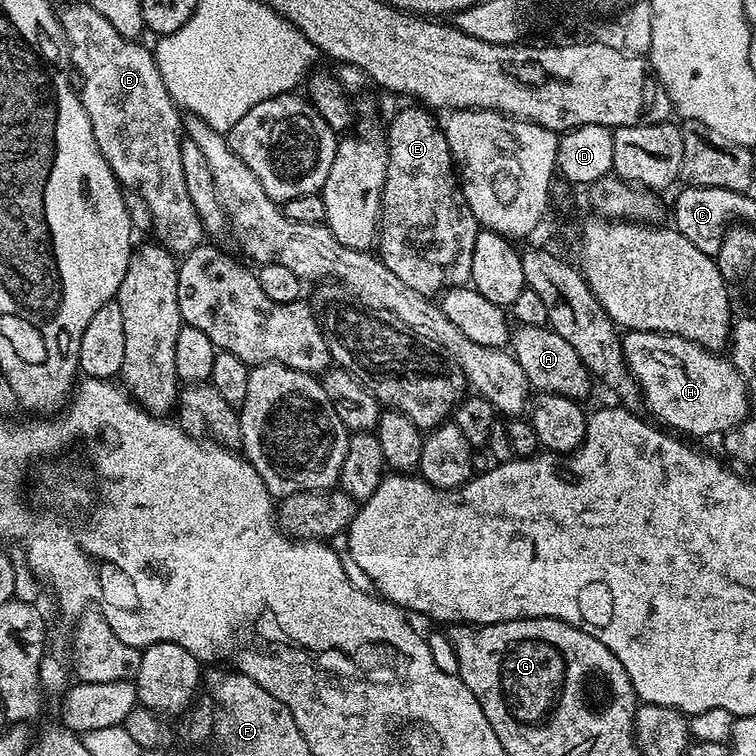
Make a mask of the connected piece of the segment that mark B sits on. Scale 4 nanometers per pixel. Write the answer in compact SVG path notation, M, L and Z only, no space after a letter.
M87 2L70 5L65 12L59 13L59 17L71 67L80 71L80 80L84 83L79 85L78 95L86 110L86 118L90 118L90 130L94 130L94 142L98 142L102 158L106 158L110 170L125 189L136 191L146 200L153 216L155 239L169 252L183 258L202 243L206 233L194 210L194 202L190 202L186 178L182 175L182 112L162 82L153 49L143 48L140 42L118 34L118 30L114 30L114 26L110 26L110 22L106 22L106 18Z

